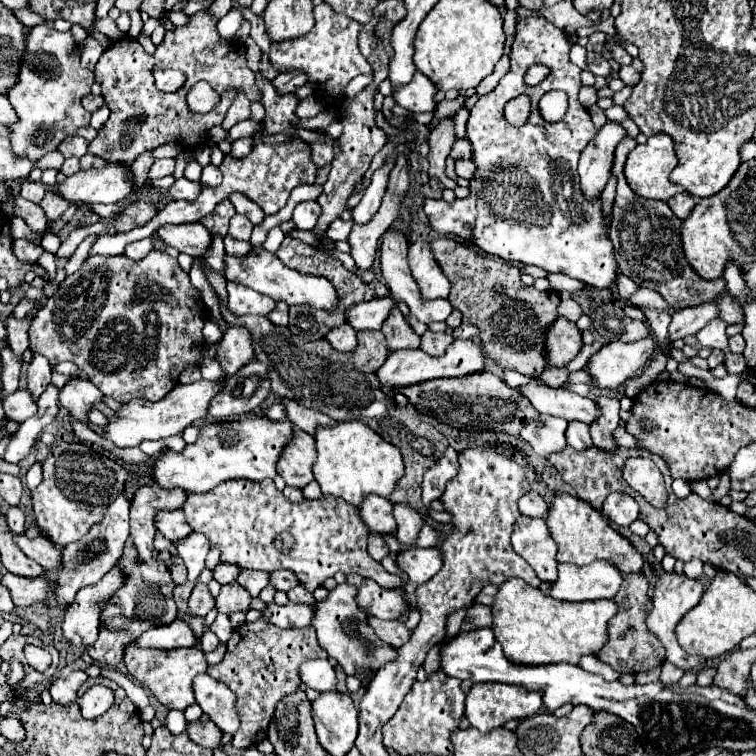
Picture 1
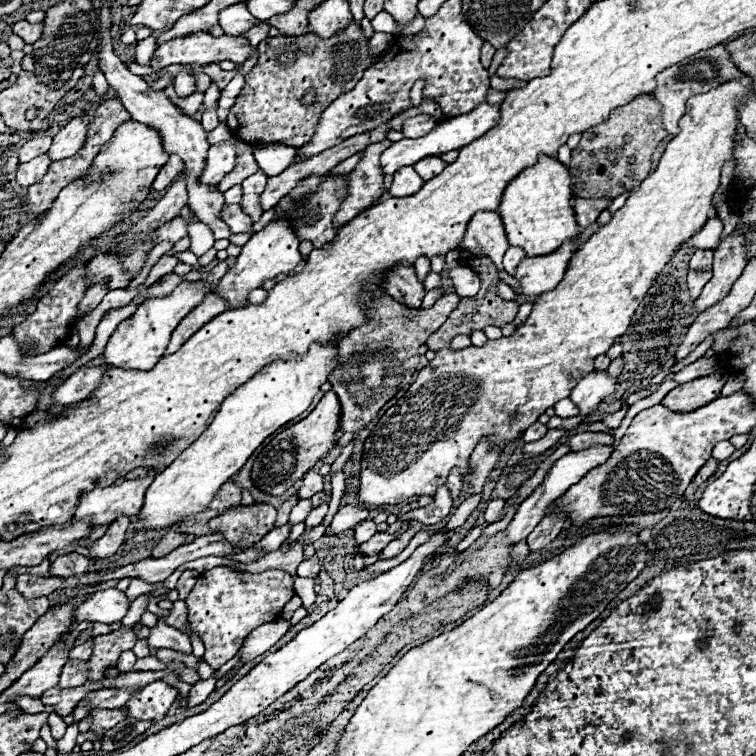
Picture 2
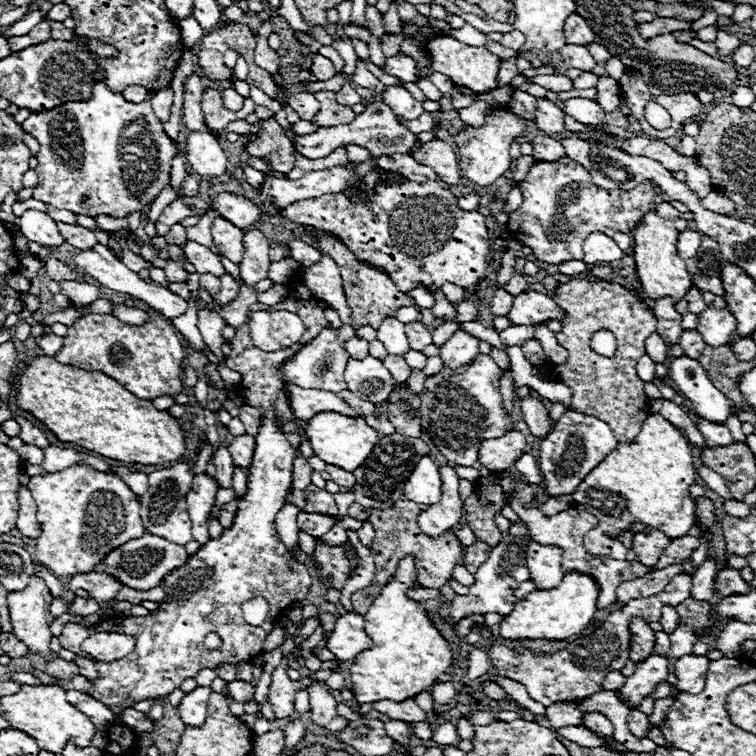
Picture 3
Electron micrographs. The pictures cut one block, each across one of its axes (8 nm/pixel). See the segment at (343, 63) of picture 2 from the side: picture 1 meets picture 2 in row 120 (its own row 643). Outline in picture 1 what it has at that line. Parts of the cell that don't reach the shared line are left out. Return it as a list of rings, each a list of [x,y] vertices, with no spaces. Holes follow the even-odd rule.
[[[256,620],[252,624],[242,624],[234,630],[232,638],[226,642],[226,656],[218,666],[210,666],[208,674],[224,682],[236,694],[236,712],[240,718],[240,728],[232,734],[234,748],[248,748],[266,738],[274,706],[290,692],[298,690],[298,666],[306,660],[320,658],[324,650],[318,646],[312,626],[278,630],[268,622]]]

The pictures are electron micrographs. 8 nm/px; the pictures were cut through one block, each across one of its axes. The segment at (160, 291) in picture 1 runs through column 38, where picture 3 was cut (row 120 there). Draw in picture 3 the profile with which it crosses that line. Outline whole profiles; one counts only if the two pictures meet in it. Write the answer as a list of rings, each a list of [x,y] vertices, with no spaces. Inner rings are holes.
[[[322,90],[322,92],[316,92],[316,98],[320,102],[320,112],[312,118],[314,126],[330,128],[330,126],[340,126],[340,124],[350,124],[356,118],[350,106],[340,106],[336,102],[334,92]]]

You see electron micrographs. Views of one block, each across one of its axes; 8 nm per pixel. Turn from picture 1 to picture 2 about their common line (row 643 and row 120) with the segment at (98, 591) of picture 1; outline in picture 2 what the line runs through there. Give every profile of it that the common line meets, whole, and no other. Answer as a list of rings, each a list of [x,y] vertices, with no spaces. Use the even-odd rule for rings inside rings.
[[[94,102],[88,112],[72,118],[66,126],[62,126],[62,130],[54,136],[54,142],[50,146],[50,158],[54,162],[62,160],[62,158],[70,158],[70,156],[78,154],[80,148],[84,148],[88,128],[94,122],[96,110],[98,110],[98,102]]]

